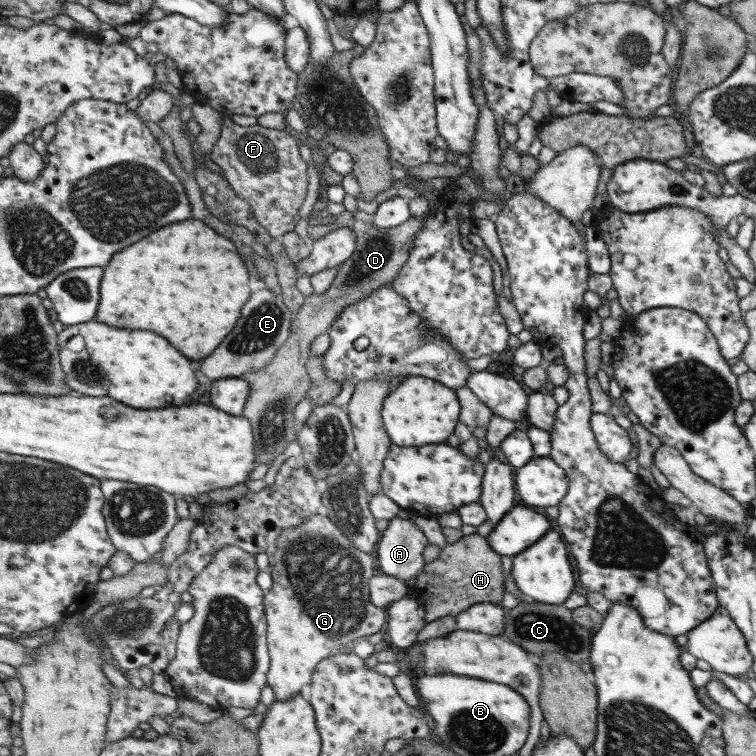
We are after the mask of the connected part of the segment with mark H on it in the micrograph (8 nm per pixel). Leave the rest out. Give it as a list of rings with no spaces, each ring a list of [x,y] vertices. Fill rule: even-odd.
[[[478,532],[461,537],[457,542],[448,544],[442,549],[439,558],[426,563],[426,567],[418,574],[413,590],[419,594],[426,608],[428,623],[444,616],[457,616],[477,603],[497,603],[503,600],[504,573],[501,571],[502,556],[492,549],[490,540]]]

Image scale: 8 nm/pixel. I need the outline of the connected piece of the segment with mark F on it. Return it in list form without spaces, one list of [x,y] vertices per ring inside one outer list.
[[[224,115],[222,133],[216,142],[210,155],[211,160],[215,162],[215,167],[225,174],[235,192],[240,198],[246,201],[251,207],[254,215],[260,224],[275,238],[282,238],[288,232],[295,230],[299,210],[307,198],[307,162],[301,156],[299,150],[300,139],[290,134],[288,129],[276,130],[273,128],[264,128],[260,125],[240,126],[235,124],[231,115]]]

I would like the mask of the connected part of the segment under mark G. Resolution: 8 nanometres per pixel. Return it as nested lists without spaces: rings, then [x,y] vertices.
[[[319,513],[317,516],[311,516],[311,520],[307,520],[307,524],[303,524],[302,527],[293,527],[283,531],[282,534],[277,536],[277,544],[275,544],[275,546],[276,551],[273,555],[271,571],[272,581],[274,583],[272,584],[272,588],[267,592],[265,598],[268,620],[268,644],[271,657],[268,684],[274,688],[277,700],[286,701],[287,699],[294,698],[295,695],[299,695],[300,692],[303,692],[303,686],[312,683],[314,672],[317,671],[318,664],[321,663],[323,659],[335,655],[337,652],[347,650],[354,641],[363,638],[363,636],[381,632],[383,626],[388,623],[388,613],[386,608],[375,606],[371,600],[370,581],[373,579],[373,576],[376,576],[380,572],[376,555],[372,555],[371,553],[357,548],[357,545],[351,540],[351,537],[347,536],[347,533],[343,532],[343,529],[324,513]]]

